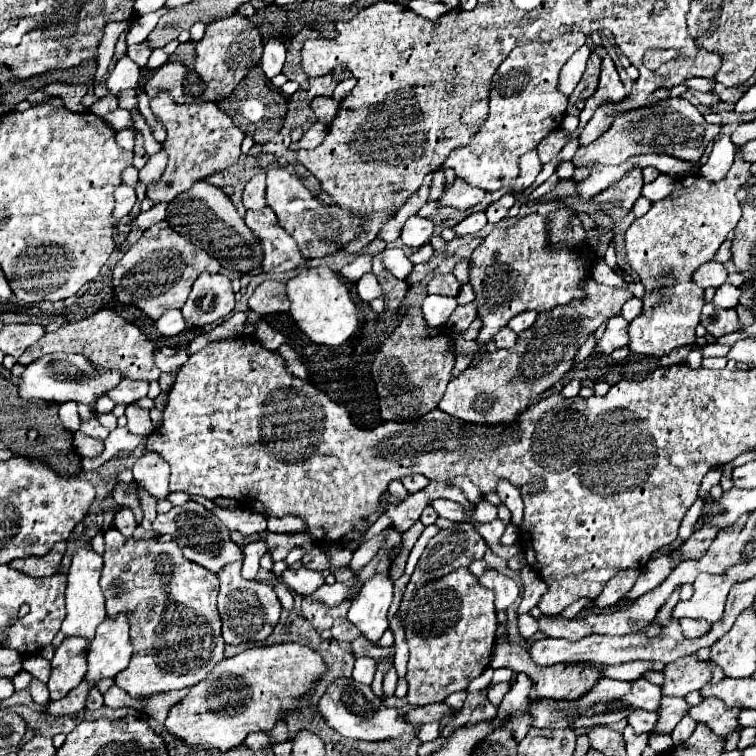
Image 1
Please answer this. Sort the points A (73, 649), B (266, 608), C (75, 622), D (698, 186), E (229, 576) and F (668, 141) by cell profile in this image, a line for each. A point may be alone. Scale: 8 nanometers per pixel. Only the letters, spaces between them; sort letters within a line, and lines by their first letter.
A
B E
C
D
F

